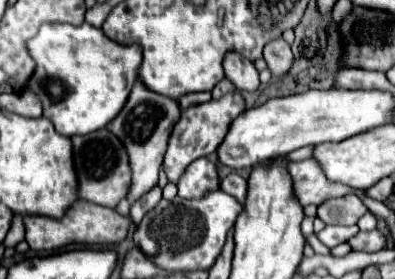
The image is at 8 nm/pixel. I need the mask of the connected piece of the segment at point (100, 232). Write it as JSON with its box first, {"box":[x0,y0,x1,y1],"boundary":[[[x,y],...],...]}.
{"box":[24,201,132,251],"boundary":[[[90,201],[74,203],[74,207],[68,209],[62,219],[50,219],[50,217],[40,217],[40,215],[24,217],[26,241],[28,241],[30,249],[34,249],[34,251],[54,251],[54,249],[60,249],[60,247],[72,245],[72,243],[82,243],[82,245],[120,243],[126,239],[130,223],[132,223],[132,219],[126,215],[120,215],[116,209],[102,207],[102,205],[96,205]]]}

